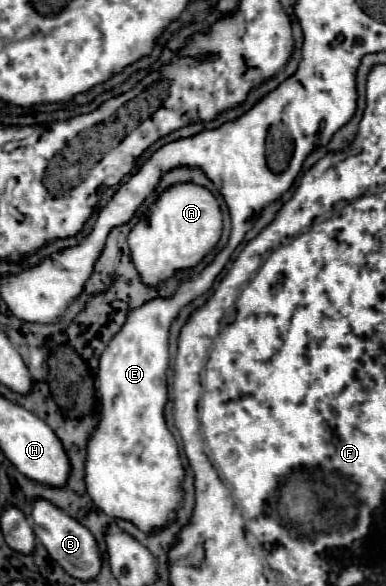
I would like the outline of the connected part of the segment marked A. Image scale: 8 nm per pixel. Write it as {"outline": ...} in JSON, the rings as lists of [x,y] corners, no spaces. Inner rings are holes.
{"outline":[[[177,183],[165,189],[149,207],[145,219],[139,219],[129,231],[127,243],[133,263],[147,285],[169,279],[177,269],[197,265],[219,241],[223,217],[215,195],[195,183]]]}

